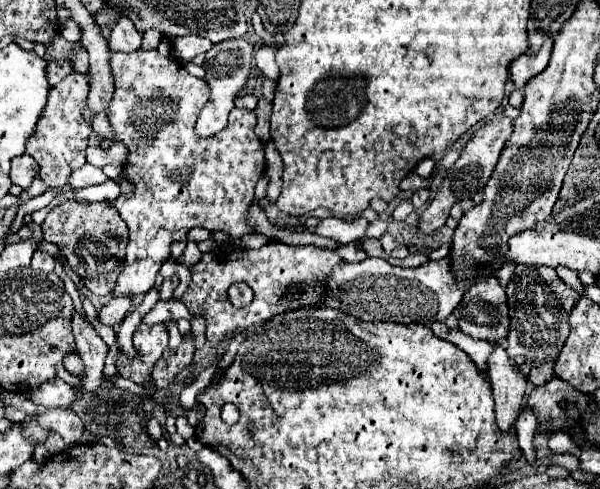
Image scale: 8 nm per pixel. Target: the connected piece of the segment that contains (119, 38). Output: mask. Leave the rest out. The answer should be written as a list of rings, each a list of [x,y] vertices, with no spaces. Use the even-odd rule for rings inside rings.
[[[122,17],[112,29],[108,45],[110,45],[110,51],[122,51],[122,53],[138,51],[142,45],[142,33],[136,31],[134,23],[128,17]]]

